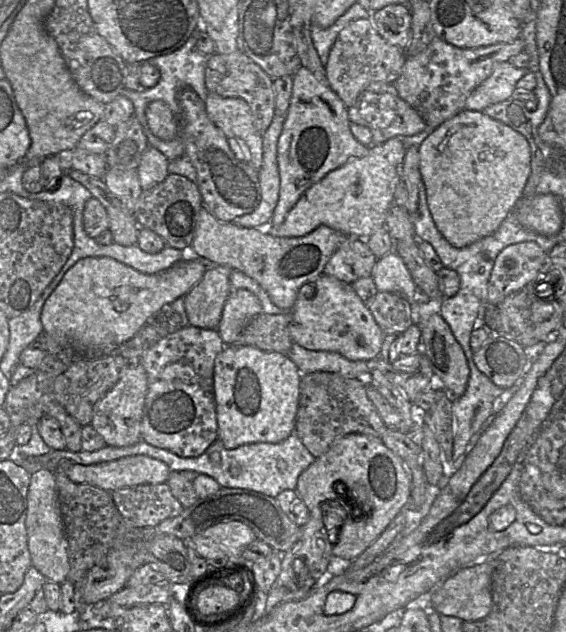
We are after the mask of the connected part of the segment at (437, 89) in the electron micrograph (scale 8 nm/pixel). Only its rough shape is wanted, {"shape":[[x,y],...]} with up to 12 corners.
{"shape":[[435,38],[394,85],[437,128],[465,110],[522,38],[459,48]]}

